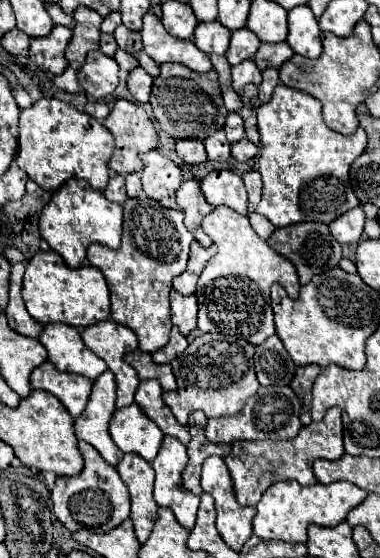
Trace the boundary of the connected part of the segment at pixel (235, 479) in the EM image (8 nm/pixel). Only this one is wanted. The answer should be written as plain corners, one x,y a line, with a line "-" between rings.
332,407
322,421
310,423
308,427
302,427
298,435
290,441
236,441
232,445
232,451
228,457
224,457
224,463
230,469
232,483
234,483
234,495
240,505
254,507
262,493
276,481
284,479
296,479
300,485
314,485
316,477
312,473
314,459
330,459
336,461
344,455
342,447
342,411
338,407

